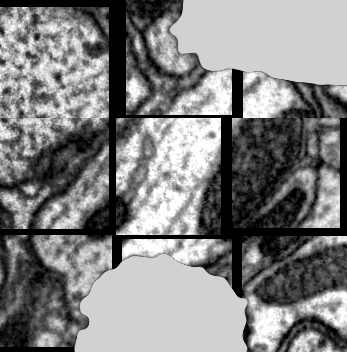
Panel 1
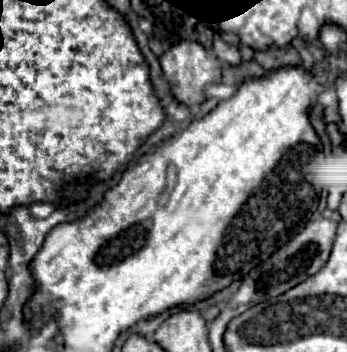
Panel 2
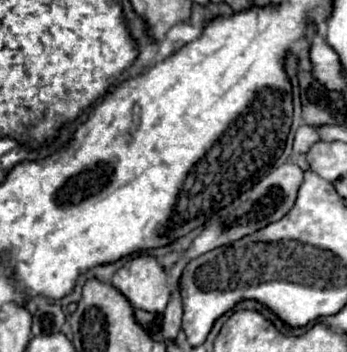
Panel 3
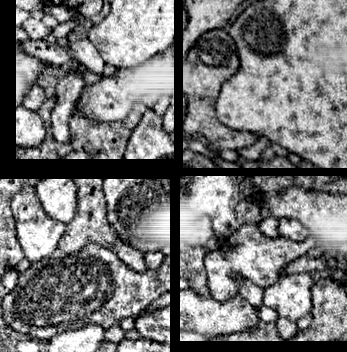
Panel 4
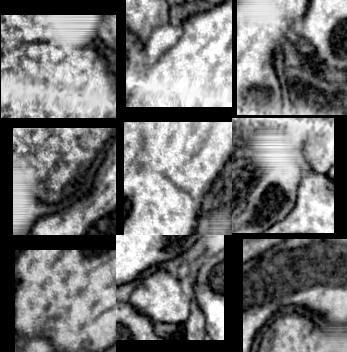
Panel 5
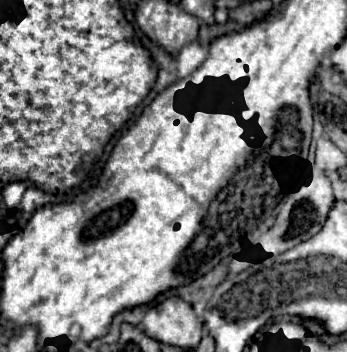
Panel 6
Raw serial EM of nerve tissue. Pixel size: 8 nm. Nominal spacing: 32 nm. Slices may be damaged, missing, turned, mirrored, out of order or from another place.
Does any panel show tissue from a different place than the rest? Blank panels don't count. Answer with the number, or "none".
4

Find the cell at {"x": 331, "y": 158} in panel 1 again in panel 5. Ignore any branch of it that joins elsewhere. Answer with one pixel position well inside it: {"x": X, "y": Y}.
{"x": 321, "y": 153}

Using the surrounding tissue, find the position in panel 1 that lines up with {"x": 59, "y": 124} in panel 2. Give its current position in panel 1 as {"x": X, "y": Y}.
{"x": 34, "y": 114}

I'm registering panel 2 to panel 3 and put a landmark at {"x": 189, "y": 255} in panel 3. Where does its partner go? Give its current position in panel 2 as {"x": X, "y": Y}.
{"x": 229, "y": 312}

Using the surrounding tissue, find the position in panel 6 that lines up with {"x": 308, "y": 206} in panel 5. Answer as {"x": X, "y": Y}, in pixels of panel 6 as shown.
{"x": 334, "y": 227}

